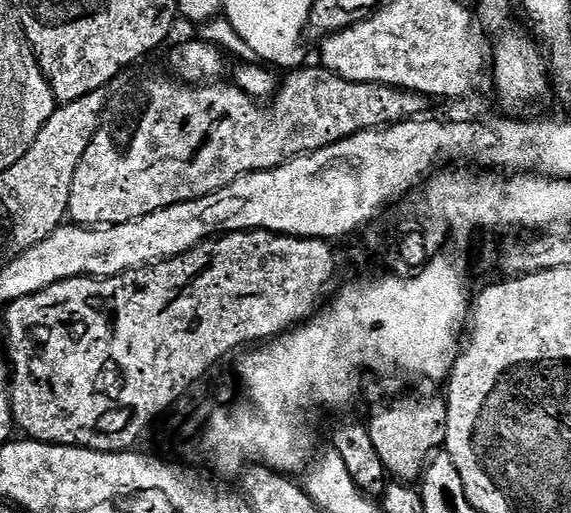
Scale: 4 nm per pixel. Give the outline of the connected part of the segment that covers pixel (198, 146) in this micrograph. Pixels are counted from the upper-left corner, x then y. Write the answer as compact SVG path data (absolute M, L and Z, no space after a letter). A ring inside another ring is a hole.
M298 67L289 74L287 81L281 82L280 88L273 98L271 109L265 109L265 104L259 103L255 98L243 90L237 84L222 85L223 83L183 83L173 76L166 77L146 77L143 81L138 81L135 85L130 85L122 94L118 101L111 100L106 106L105 113L102 114L102 123L99 125L92 143L88 143L88 151L84 151L84 159L80 159L79 166L76 167L75 178L72 181L71 199L68 217L73 224L85 225L87 227L101 227L103 225L119 225L128 223L132 219L140 219L157 209L172 207L176 203L191 201L197 197L203 197L209 193L220 191L228 187L236 179L240 179L249 173L259 173L265 169L275 169L286 161L291 161L293 157L301 157L303 153L315 153L317 149L323 149L329 145L335 145L337 141L348 139L352 135L362 133L366 129L381 129L388 125L395 125L397 121L409 121L423 116L422 113L428 105L427 98L421 93L413 92L409 89L399 89L393 85L373 85L372 83L360 83L359 81L349 81L340 75L330 73L321 67L306 69Z

